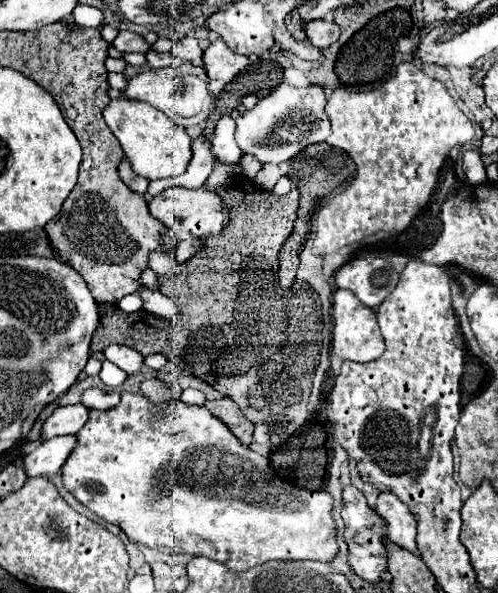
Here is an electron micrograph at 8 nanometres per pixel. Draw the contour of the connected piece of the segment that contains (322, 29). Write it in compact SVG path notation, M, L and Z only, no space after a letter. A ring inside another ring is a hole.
M326 19L310 21L310 23L306 23L304 29L308 35L308 41L318 49L330 47L334 41L338 41L338 35L340 35L340 27L332 21L326 21Z

